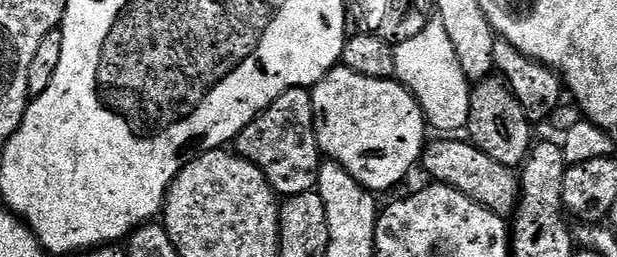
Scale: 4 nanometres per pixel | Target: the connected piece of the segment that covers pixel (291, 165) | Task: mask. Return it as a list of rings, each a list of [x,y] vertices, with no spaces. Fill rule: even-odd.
[[[291,95],[279,96],[267,108],[259,113],[248,124],[244,125],[234,137],[234,152],[262,173],[264,181],[277,197],[287,198],[304,196],[311,193],[318,171],[312,165],[312,156],[304,145],[304,132],[300,129],[300,116],[296,113],[296,104]]]

